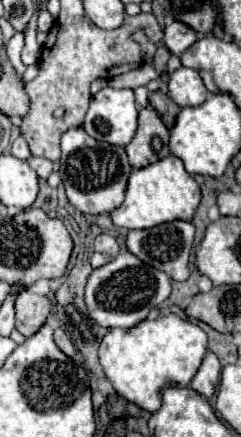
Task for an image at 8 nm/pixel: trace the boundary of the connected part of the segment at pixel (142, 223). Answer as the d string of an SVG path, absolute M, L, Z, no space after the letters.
M167 155L147 167L133 169L125 189L125 201L111 211L111 221L123 229L151 229L163 221L191 219L201 201L197 181L185 171L183 161L175 155Z

